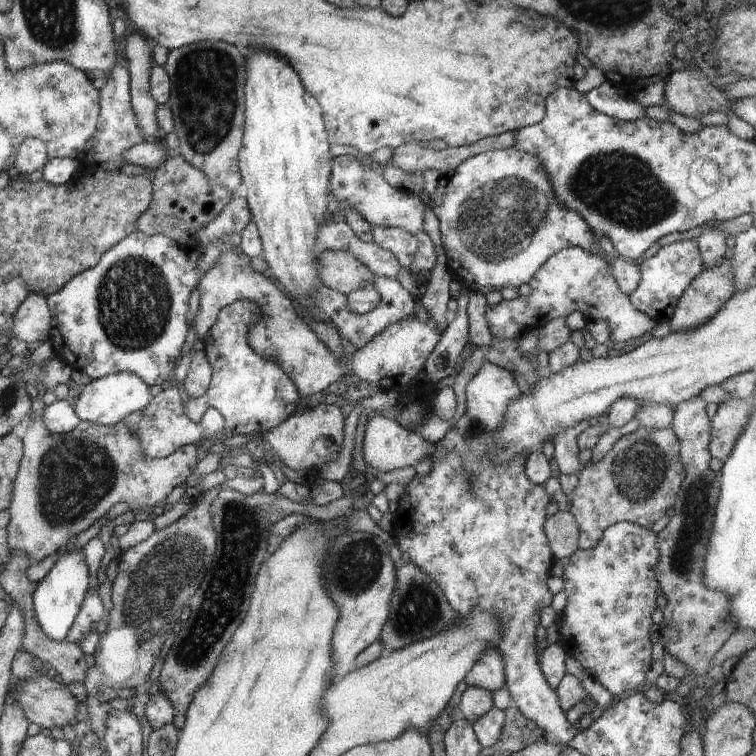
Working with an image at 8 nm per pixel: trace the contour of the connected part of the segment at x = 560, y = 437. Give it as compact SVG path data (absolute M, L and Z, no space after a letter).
M589 421L578 422L576 426L572 428L566 428L562 430L560 434L554 436L554 457L556 464L562 474L570 476L570 474L576 474L583 465L578 458L579 448L577 447L577 436L586 430L590 425Z

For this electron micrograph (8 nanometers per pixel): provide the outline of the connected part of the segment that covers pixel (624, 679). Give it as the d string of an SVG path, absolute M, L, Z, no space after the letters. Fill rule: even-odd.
M629 522L616 523L609 526L604 530L600 542L594 548L590 550L579 549L573 555L569 557L569 565L564 568L563 591L567 596L566 608L562 611L562 616L560 616L560 622L558 622L557 630L559 631L560 642L564 649L567 651L569 656L573 656L576 660L580 660L581 665L587 671L590 676L593 676L612 696L622 694L626 690L642 690L645 686L646 674L648 674L651 668L651 648L652 644L650 642L650 626L652 623L652 613L656 609L656 599L658 594L661 593L661 588L659 587L656 578L656 564L660 560L660 554L657 546L657 534L653 532L652 529L642 528L641 526L636 526L635 524Z

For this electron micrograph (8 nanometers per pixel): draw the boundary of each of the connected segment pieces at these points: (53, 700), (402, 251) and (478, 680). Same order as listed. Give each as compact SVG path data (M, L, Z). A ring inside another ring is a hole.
M46 671L32 674L28 680L16 684L10 692L10 696L14 698L14 702L20 706L20 710L24 712L24 716L29 722L34 722L38 726L49 728L63 728L65 725L76 726L76 712L78 700L70 693L67 686L63 683L58 683L54 679L48 678Z
M398 226L373 227L373 239L378 246L385 248L396 256L396 260L400 262L402 269L408 269L412 260L416 258L418 240Z
M486 646L484 654L470 668L464 682L467 686L484 688L484 690L490 690L492 693L505 685L504 660L495 646Z

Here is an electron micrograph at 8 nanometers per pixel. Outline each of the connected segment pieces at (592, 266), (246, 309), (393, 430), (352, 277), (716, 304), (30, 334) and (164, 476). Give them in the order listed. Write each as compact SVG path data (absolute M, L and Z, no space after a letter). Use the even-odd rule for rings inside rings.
M580 247L561 250L544 262L529 285L530 296L519 296L514 300L504 300L498 306L486 307L485 316L492 336L500 340L512 340L526 330L539 329L554 318L566 319L572 312L580 312L586 323L590 320L608 322L610 339L615 342L640 338L660 325L660 322L634 309L629 297L620 292L612 278L612 266L607 263L604 254L597 256Z
M235 302L223 308L215 323L203 340L203 351L212 367L211 382L206 394L190 398L183 404L186 416L198 424L205 412L215 408L222 414L224 430L222 434L210 438L221 448L227 438L240 434L268 434L280 426L287 418L295 417L301 398L293 380L280 368L276 360L268 360L256 354L246 342L248 326L262 318L262 310L252 302Z
M376 415L371 418L366 424L366 430L364 434L364 460L372 468L380 472L388 473L392 470L400 470L400 468L406 468L406 466L415 466L418 462L422 462L424 458L433 457L435 451L435 444L425 442L424 438L416 432L409 431L401 424L398 424L396 420L386 418L384 416Z
M320 250L316 260L318 278L322 280L324 287L343 295L372 285L376 276L346 250Z
M730 251L727 254L727 258L722 261L722 264L718 266L712 266L712 268L704 268L702 272L698 273L698 276L694 278L688 285L688 288L684 291L684 294L678 301L678 306L669 320L670 332L690 332L692 328L698 328L702 324L706 324L708 320L712 320L716 316L716 312L729 301L729 298L734 292L734 272L730 270L729 256Z
M31 293L20 304L14 314L12 335L20 342L50 341L52 314L47 304L47 297L42 293Z
M34 418L32 422L28 422L26 426L26 435L22 441L23 457L20 460L19 469L15 478L12 502L10 503L10 508L8 510L10 512L10 524L8 524L8 546L10 548L10 553L24 552L24 554L26 554L26 558L28 558L32 563L38 563L40 560L44 560L44 558L48 558L48 556L55 554L62 544L66 544L66 542L68 542L68 538L70 538L70 536L74 536L74 534L78 535L80 532L88 530L94 522L98 522L100 518L104 518L112 506L115 506L120 502L128 504L131 509L136 508L138 512L154 512L154 509L157 506L160 506L160 504L166 501L168 494L170 494L176 486L185 484L186 478L194 472L198 462L198 446L194 444L184 445L180 450L173 452L166 458L155 459L154 457L151 457L142 450L140 440L138 440L136 433L131 432L128 424L124 423L118 423L114 426L107 427L102 426L101 424L92 424L91 422L80 421L78 426L76 426L74 430L68 432L68 434L52 434L46 430L46 426L44 426L42 418Z

